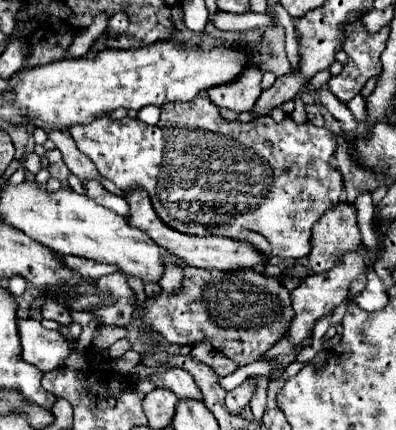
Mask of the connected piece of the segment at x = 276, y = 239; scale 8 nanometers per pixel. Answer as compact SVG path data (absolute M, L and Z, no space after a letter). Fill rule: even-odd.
M201 94L197 100L189 100L189 104L163 104L161 120L155 126L129 116L121 120L103 116L101 120L93 120L93 124L77 124L77 128L69 128L69 134L77 148L117 188L119 182L139 182L139 186L147 190L159 218L173 230L195 236L217 232L227 238L247 240L271 258L299 260L309 256L313 224L341 198L343 178L339 170L329 164L329 158L337 150L337 136L331 130L317 128L309 122L295 124L291 116L285 116L281 122L275 122L269 116L261 116L253 122L231 122L225 120L217 106ZM267 140L271 146L265 146Z

